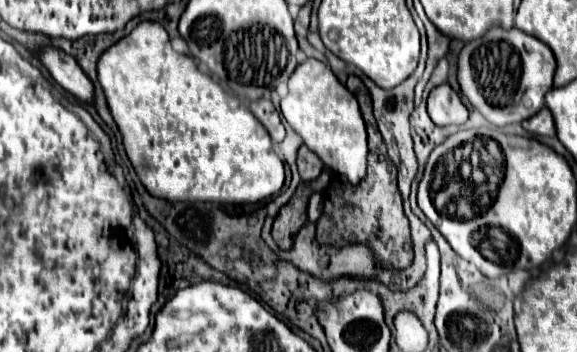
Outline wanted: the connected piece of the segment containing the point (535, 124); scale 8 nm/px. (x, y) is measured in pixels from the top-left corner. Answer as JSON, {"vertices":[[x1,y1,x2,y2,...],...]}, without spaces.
{"vertices":[[542,108,534,118,528,118,526,122,522,122,524,130,528,130,530,134,538,134,538,136,556,136,556,126,554,126,554,118,552,112,548,108]]}

